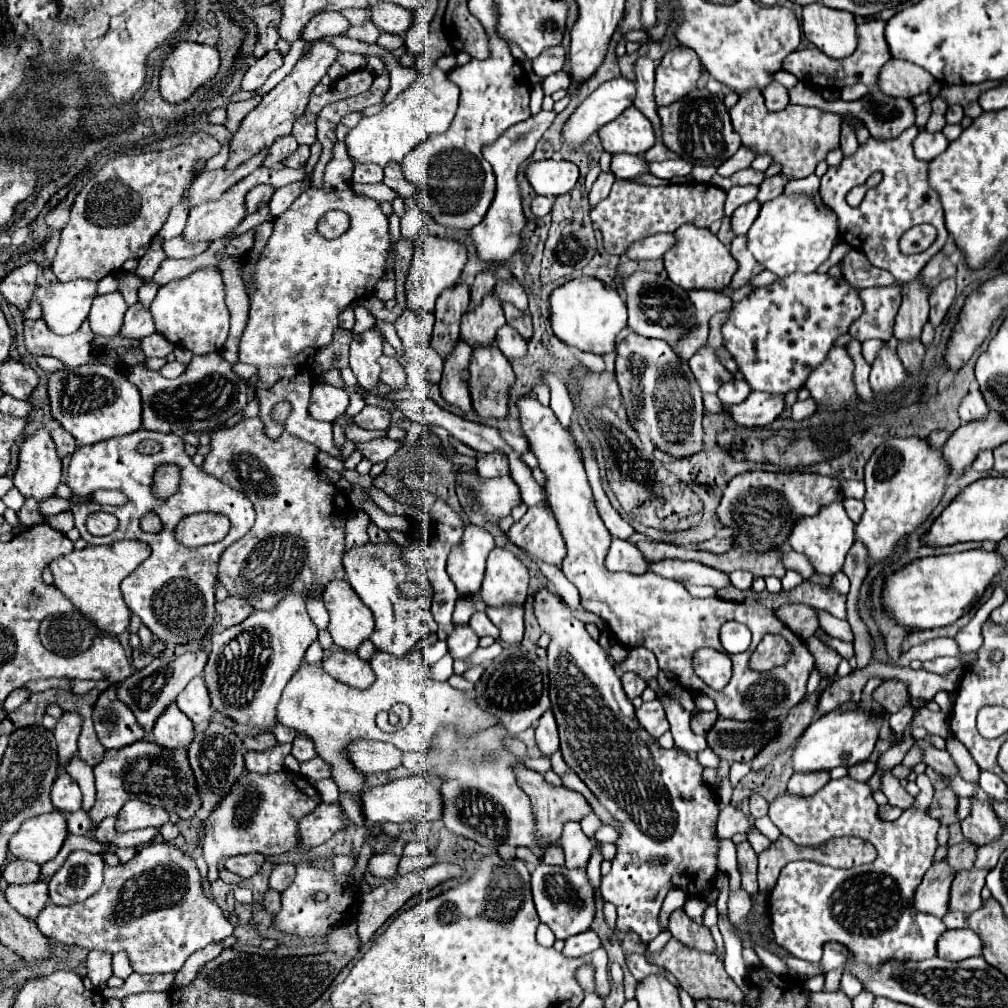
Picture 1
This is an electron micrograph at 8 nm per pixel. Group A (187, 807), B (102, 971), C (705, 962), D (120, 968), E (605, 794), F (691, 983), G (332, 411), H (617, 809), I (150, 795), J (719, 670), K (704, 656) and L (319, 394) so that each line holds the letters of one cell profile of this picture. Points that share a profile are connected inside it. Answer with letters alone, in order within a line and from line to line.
A I
B
C F
D
E H
G L
J K

